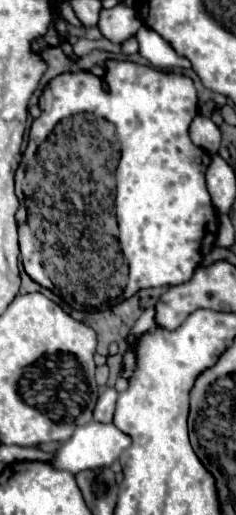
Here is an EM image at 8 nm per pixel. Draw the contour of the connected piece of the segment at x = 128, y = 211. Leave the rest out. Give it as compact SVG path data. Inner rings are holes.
M127 60L107 62L105 80L109 82L109 90L103 90L101 80L91 72L69 72L53 78L39 98L43 116L31 124L29 146L23 154L23 162L27 162L37 152L37 146L49 136L55 124L71 114L97 114L115 124L121 147L115 174L115 216L119 222L119 247L125 262L129 264L129 282L125 296L131 298L137 290L143 288L177 286L187 282L201 260L215 246L219 216L205 186L205 170L211 162L211 156L203 148L195 146L189 138L189 124L197 114L197 92L193 82L187 76L159 72L155 68L139 66Z

